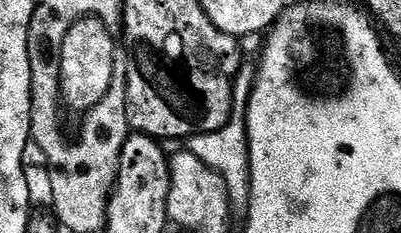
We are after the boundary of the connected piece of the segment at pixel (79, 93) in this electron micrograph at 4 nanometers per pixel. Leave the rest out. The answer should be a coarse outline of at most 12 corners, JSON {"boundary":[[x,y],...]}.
{"boundary":[[101,18],[74,24],[59,51],[61,100],[90,113],[116,83]]}

